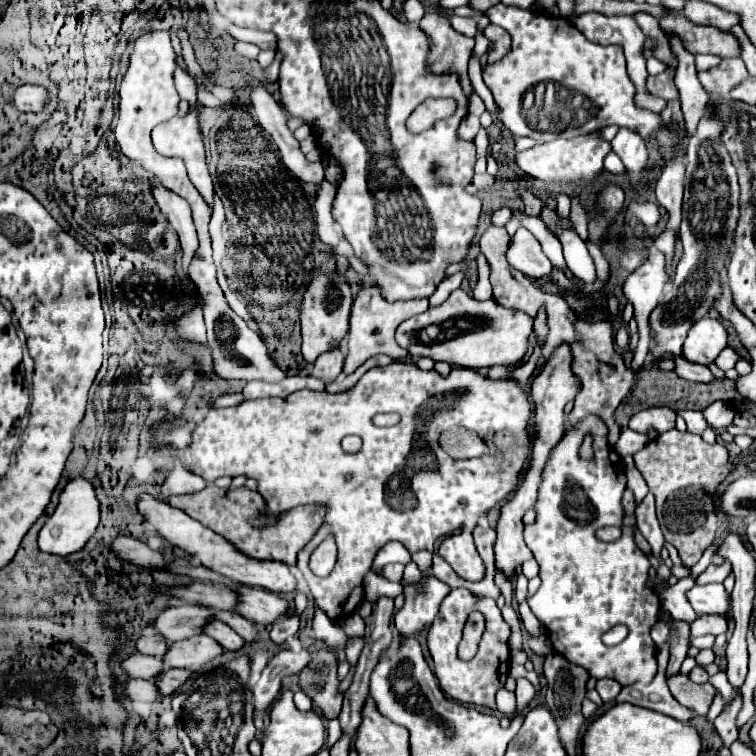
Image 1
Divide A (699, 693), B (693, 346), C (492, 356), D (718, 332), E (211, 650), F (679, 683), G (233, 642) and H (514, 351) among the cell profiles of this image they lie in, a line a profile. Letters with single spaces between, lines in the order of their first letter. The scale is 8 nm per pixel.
A F
B D
C H
E
G

